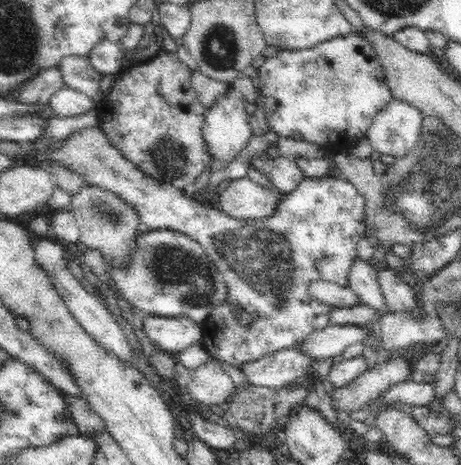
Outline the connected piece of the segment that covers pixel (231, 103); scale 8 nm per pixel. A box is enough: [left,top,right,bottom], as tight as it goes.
[202,88,252,173]

